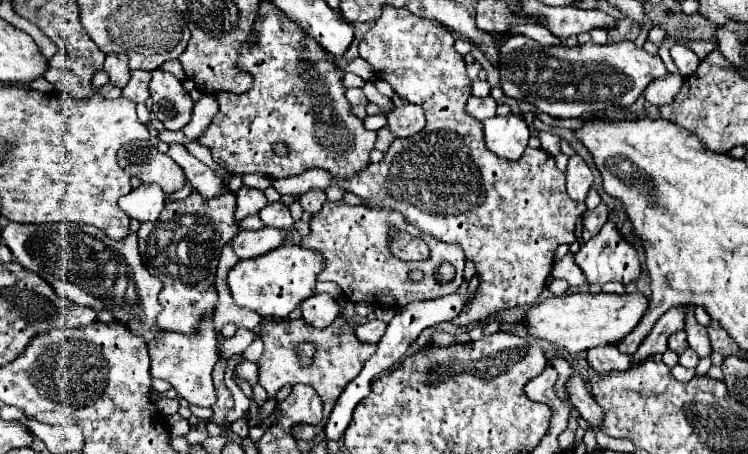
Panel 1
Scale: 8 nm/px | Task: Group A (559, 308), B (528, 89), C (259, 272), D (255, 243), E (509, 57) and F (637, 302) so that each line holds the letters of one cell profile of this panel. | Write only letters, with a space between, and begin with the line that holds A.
A F
B E
C
D

